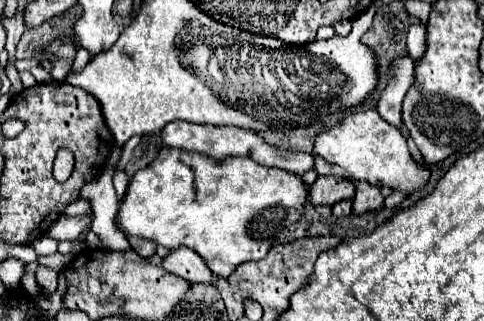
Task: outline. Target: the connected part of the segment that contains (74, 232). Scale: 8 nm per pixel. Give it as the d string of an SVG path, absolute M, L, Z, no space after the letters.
M92 210L84 216L74 216L74 218L60 216L54 222L54 226L48 230L48 236L56 240L76 240L92 224L92 218L94 218Z

